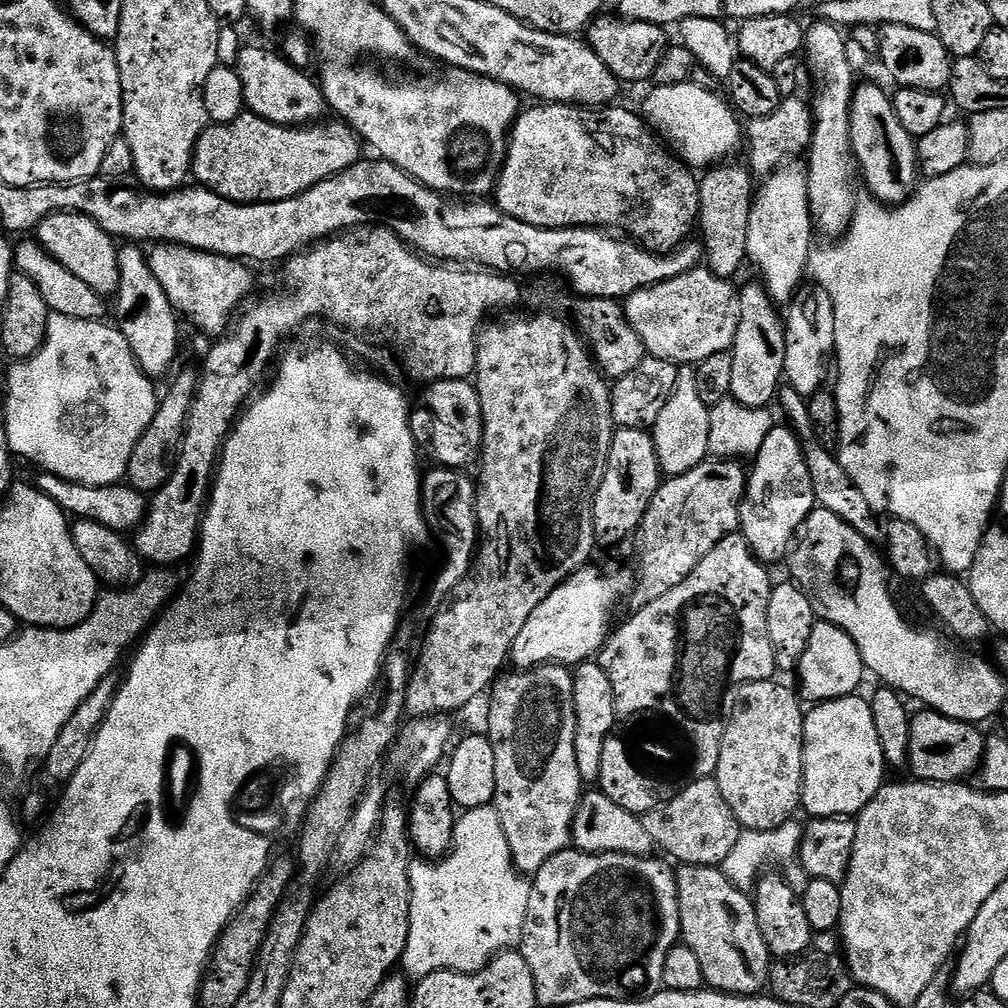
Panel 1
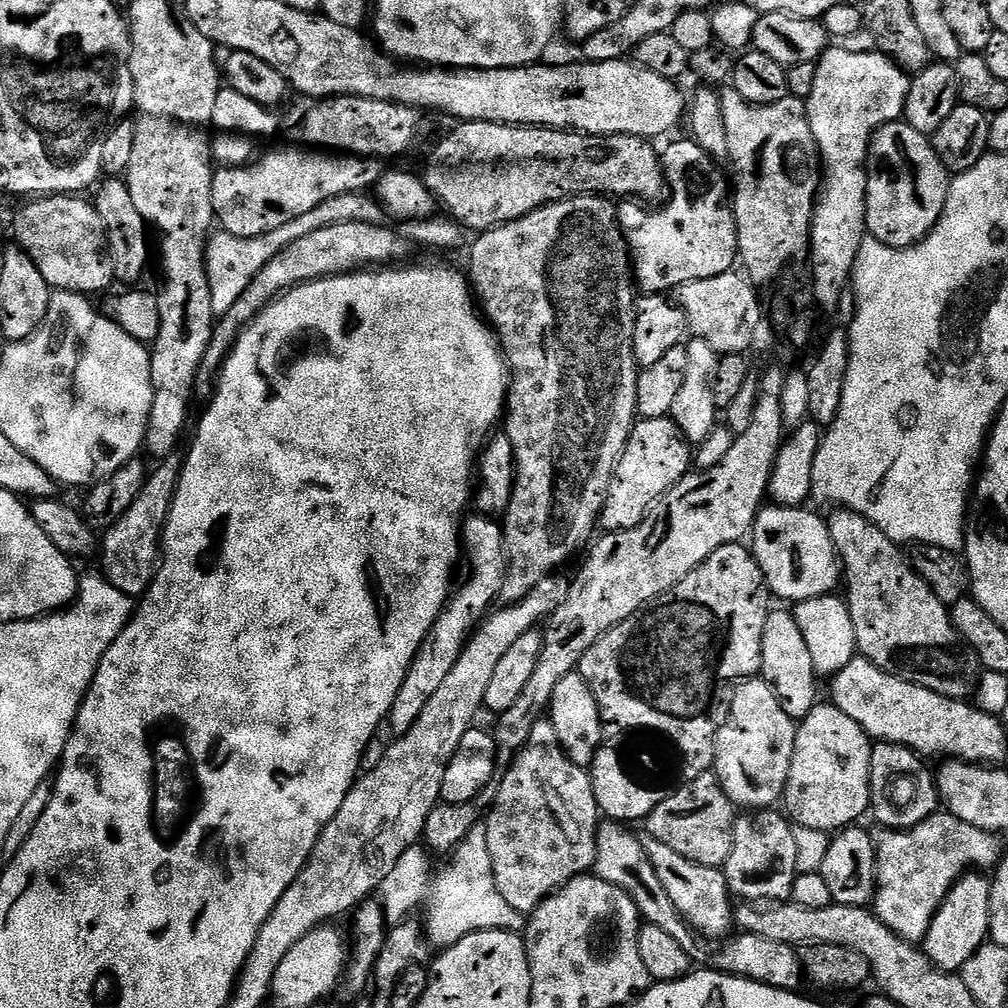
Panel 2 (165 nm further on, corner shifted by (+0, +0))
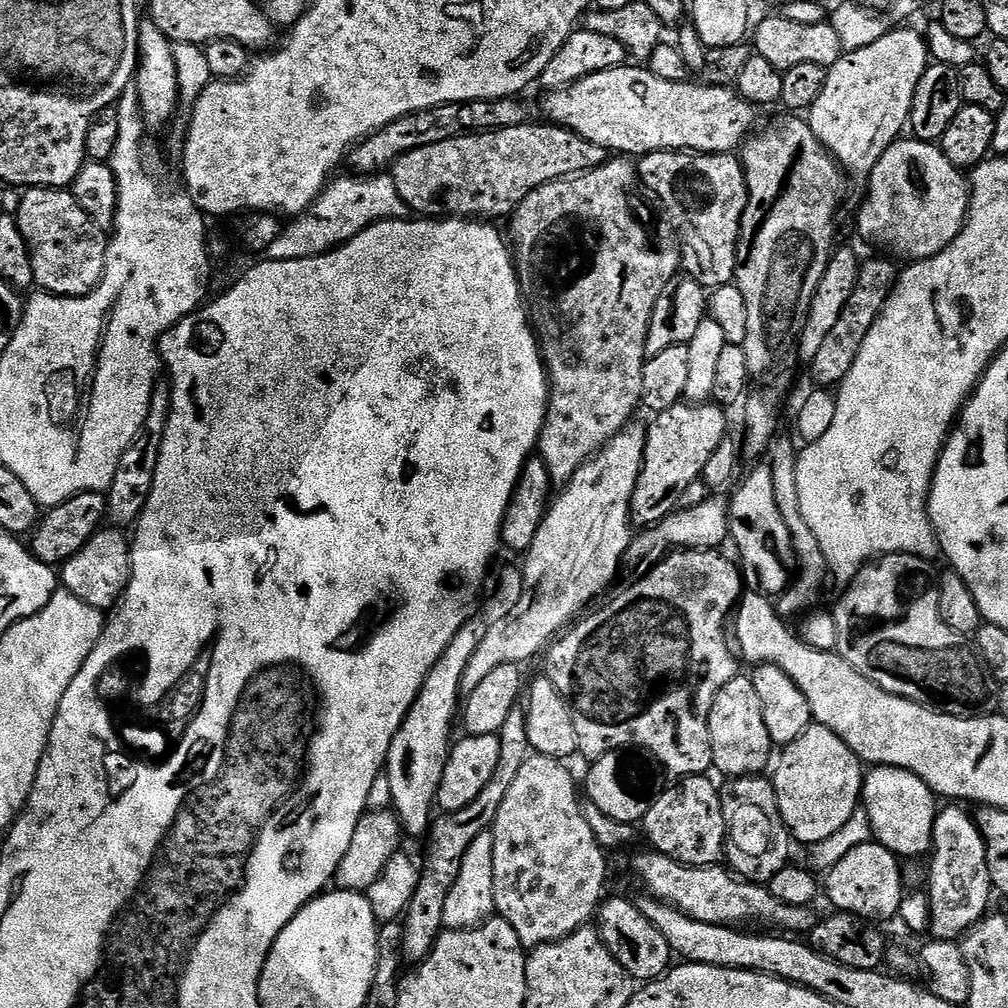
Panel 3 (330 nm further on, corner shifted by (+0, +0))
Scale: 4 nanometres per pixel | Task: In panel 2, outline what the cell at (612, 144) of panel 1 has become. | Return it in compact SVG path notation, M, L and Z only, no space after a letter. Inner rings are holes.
M473 120L455 126L457 128L449 136L442 137L436 149L429 154L422 179L434 194L437 205L472 234L488 232L506 222L514 222L543 204L552 204L565 196L603 194L609 198L624 196L620 198L652 202L648 200L659 201L666 192L661 157L643 136L589 136L586 132L562 128L533 128Z

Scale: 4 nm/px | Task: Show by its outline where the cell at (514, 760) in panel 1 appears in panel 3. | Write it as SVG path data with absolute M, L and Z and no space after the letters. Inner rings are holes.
M530 755L522 765L522 770L518 770L518 775L514 777L514 783L510 786L510 791L506 793L506 802L498 806L496 820L490 829L494 838L494 902L496 903L495 915L499 919L510 922L514 926L514 934L518 934L520 943L525 949L531 950L549 944L555 940L566 938L571 932L577 932L579 928L585 927L588 920L597 915L598 909L605 899L604 883L608 880L608 860L605 849L600 847L600 843L594 838L594 830L590 830L590 822L586 822L584 809L582 807L582 796L578 791L578 780L572 777L572 772L568 769L567 763L555 760L549 756Z

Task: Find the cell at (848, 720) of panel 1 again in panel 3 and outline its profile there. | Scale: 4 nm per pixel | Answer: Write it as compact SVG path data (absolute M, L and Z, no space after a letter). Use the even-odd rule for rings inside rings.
M813 722L795 742L787 745L781 752L784 753L781 756L779 753L774 764L776 773L771 773L770 779L778 798L778 810L793 841L800 843L801 840L807 846L815 846L830 838L830 834L838 834L838 830L846 828L850 814L854 814L854 810L861 807L861 792L866 773L865 765L854 754L854 750L850 750L850 746L846 746L846 742L842 742L842 738L834 734L834 730Z

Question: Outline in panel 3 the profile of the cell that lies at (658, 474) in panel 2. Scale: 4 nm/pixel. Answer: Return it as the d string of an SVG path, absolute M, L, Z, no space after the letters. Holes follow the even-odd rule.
M681 402L670 406L670 410L662 410L651 417L652 424L647 425L646 454L642 458L642 470L638 474L638 482L632 495L632 522L636 526L655 526L666 519L671 512L677 511L682 490L690 486L690 482L701 479L706 462L714 455L714 450L729 435L728 416L723 407L715 402L694 404Z

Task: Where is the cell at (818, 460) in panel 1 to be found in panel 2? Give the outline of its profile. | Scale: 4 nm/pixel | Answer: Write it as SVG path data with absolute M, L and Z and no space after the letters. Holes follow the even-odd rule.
M848 508L833 512L836 513L832 517L829 515L826 523L836 554L840 558L846 588L848 584L846 603L850 618L853 619L859 655L874 662L874 666L878 666L886 674L897 676L926 690L934 690L934 694L963 701L975 697L982 675L978 654L961 641L958 630L952 624L949 609L937 598L932 587L917 574L905 549L882 534L882 530L878 530L878 526L874 526L874 522L870 522L862 514L851 512Z

